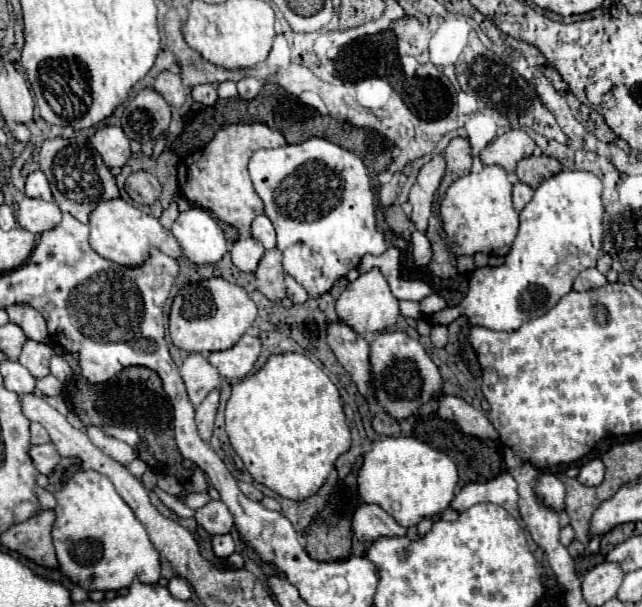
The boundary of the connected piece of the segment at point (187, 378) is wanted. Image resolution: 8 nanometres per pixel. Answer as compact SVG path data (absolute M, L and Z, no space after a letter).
M191 353L183 365L181 365L181 377L189 395L189 401L197 407L209 391L217 389L221 385L221 377L217 369L201 355L201 353Z

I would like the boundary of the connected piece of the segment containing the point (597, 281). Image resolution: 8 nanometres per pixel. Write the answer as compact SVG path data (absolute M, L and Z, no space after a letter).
M585 269L577 275L575 283L573 283L573 289L575 291L589 291L589 289L597 289L597 287L603 287L607 283L605 275L599 273L597 269Z

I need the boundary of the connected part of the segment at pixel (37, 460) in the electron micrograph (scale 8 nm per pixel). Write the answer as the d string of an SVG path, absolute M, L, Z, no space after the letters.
M47 443L47 445L31 445L29 447L29 457L31 457L33 465L37 467L37 471L43 473L43 475L49 475L55 469L55 465L59 463L59 459L61 459L51 443Z

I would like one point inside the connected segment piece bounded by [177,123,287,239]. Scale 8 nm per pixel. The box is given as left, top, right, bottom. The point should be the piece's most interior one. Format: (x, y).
(218, 181)

